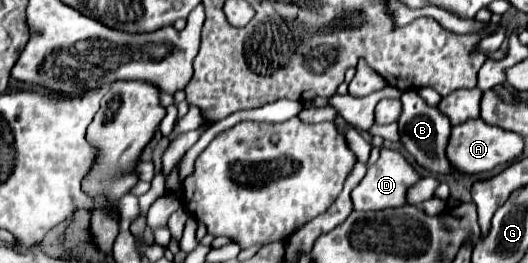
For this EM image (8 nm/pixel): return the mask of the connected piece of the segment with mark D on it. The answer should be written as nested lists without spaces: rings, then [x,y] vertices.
[[[381,149],[379,161],[367,167],[367,175],[351,193],[353,207],[355,207],[355,211],[381,211],[381,209],[389,209],[389,207],[403,207],[403,205],[407,205],[409,187],[415,185],[417,181],[421,181],[419,171],[399,151]]]

